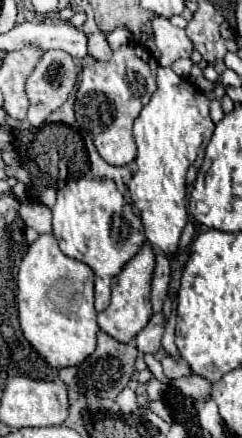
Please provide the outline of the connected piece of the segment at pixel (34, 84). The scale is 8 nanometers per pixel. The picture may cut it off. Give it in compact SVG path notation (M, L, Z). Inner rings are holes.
M60 49L44 51L36 69L26 79L26 97L30 99L28 123L32 127L42 127L46 117L58 109L70 95L76 85L78 67L76 59ZM52 65L60 65L60 81L48 81L48 69Z

